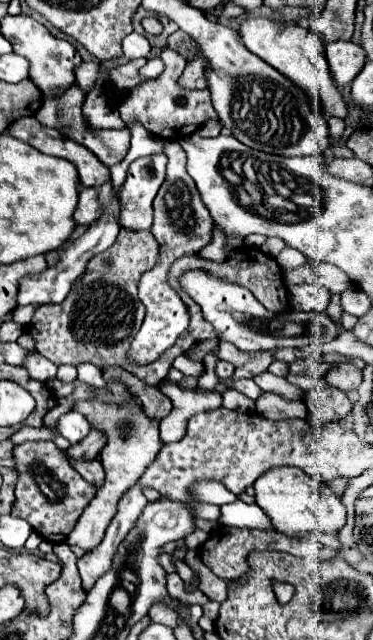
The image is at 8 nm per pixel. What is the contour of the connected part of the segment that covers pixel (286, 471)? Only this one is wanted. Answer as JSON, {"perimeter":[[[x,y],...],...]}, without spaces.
{"perimeter":[[[295,466],[271,468],[255,480],[257,504],[269,514],[273,526],[289,536],[305,536],[309,532],[337,532],[345,524],[345,506],[327,484],[317,482]]]}

